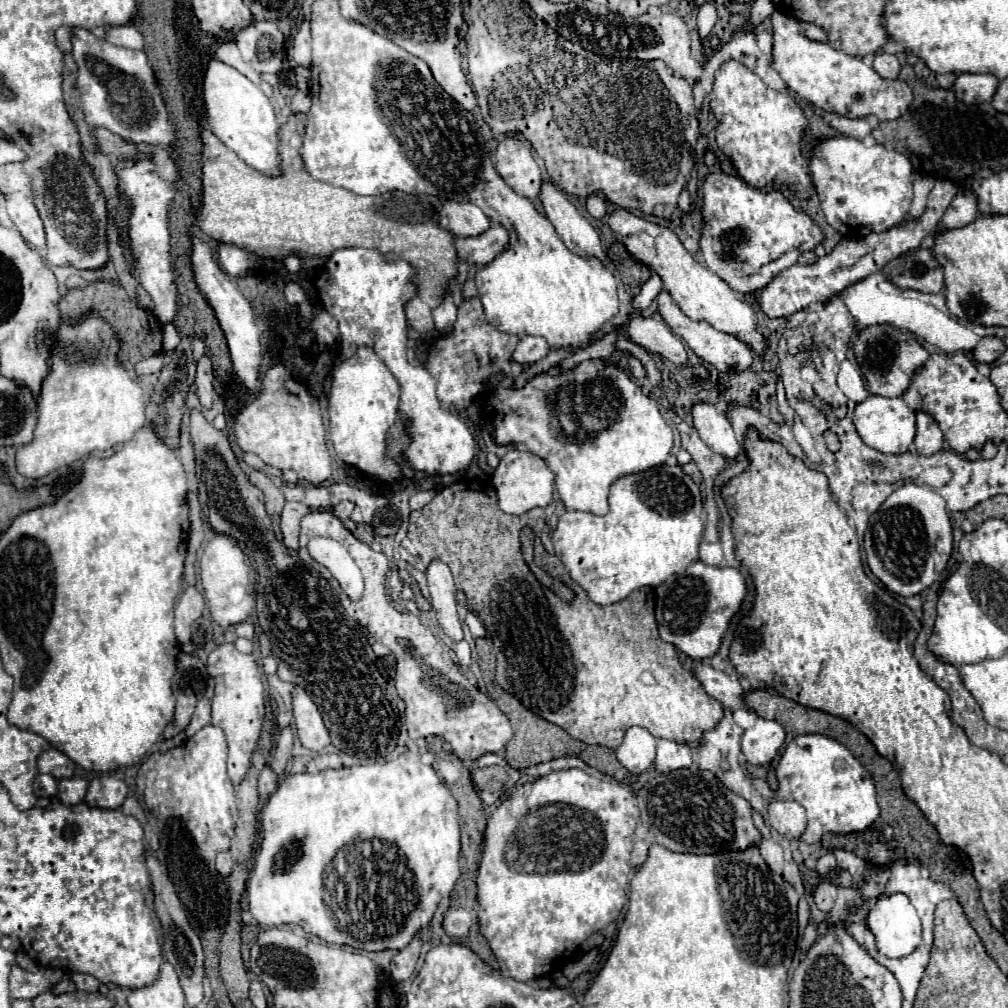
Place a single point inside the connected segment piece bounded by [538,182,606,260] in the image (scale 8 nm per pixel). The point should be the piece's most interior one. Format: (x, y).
(577, 233)

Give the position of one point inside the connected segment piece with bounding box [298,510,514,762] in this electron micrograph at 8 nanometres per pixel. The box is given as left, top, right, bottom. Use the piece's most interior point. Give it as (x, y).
(440, 701)

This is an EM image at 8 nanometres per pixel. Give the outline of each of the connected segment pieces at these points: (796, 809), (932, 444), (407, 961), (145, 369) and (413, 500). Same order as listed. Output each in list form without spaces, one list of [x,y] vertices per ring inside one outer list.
[[[774,800],[770,804],[768,818],[770,818],[770,826],[776,828],[788,840],[800,838],[802,832],[806,830],[806,812],[794,800],[788,800],[788,802]]]
[[[916,412],[916,438],[914,448],[918,454],[934,454],[942,450],[944,436],[940,432],[940,426],[928,412]]]
[[[416,934],[412,938],[412,942],[398,950],[398,954],[392,958],[392,976],[396,982],[404,982],[412,976],[414,972],[414,966],[418,962],[418,956],[420,956],[420,948],[422,948],[422,940],[420,940],[420,934]]]
[[[156,354],[152,358],[146,358],[146,360],[140,360],[136,364],[136,374],[138,376],[144,376],[144,374],[154,374],[154,372],[160,372],[162,368],[162,354]]]
[[[420,490],[416,492],[416,494],[412,494],[410,500],[408,500],[410,510],[422,509],[426,504],[429,504],[435,496],[435,490]]]

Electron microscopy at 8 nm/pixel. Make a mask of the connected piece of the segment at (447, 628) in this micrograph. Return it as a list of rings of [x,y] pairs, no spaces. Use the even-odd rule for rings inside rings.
[[[432,560],[432,562],[430,562],[430,566],[426,568],[426,578],[425,572],[399,572],[399,576],[409,585],[411,585],[411,582],[417,583],[418,588],[420,588],[420,592],[422,589],[424,593],[423,596],[425,596],[425,590],[427,594],[426,596],[432,596],[432,606],[434,606],[434,610],[436,610],[438,624],[442,626],[442,630],[446,632],[446,636],[450,636],[454,642],[458,642],[458,640],[462,640],[462,638],[464,638],[463,628],[464,623],[466,624],[466,622],[464,622],[464,618],[468,616],[468,612],[472,611],[468,607],[466,595],[462,590],[458,590],[458,588],[456,588],[454,576],[452,572],[450,572],[450,568],[448,568],[442,560]]]

